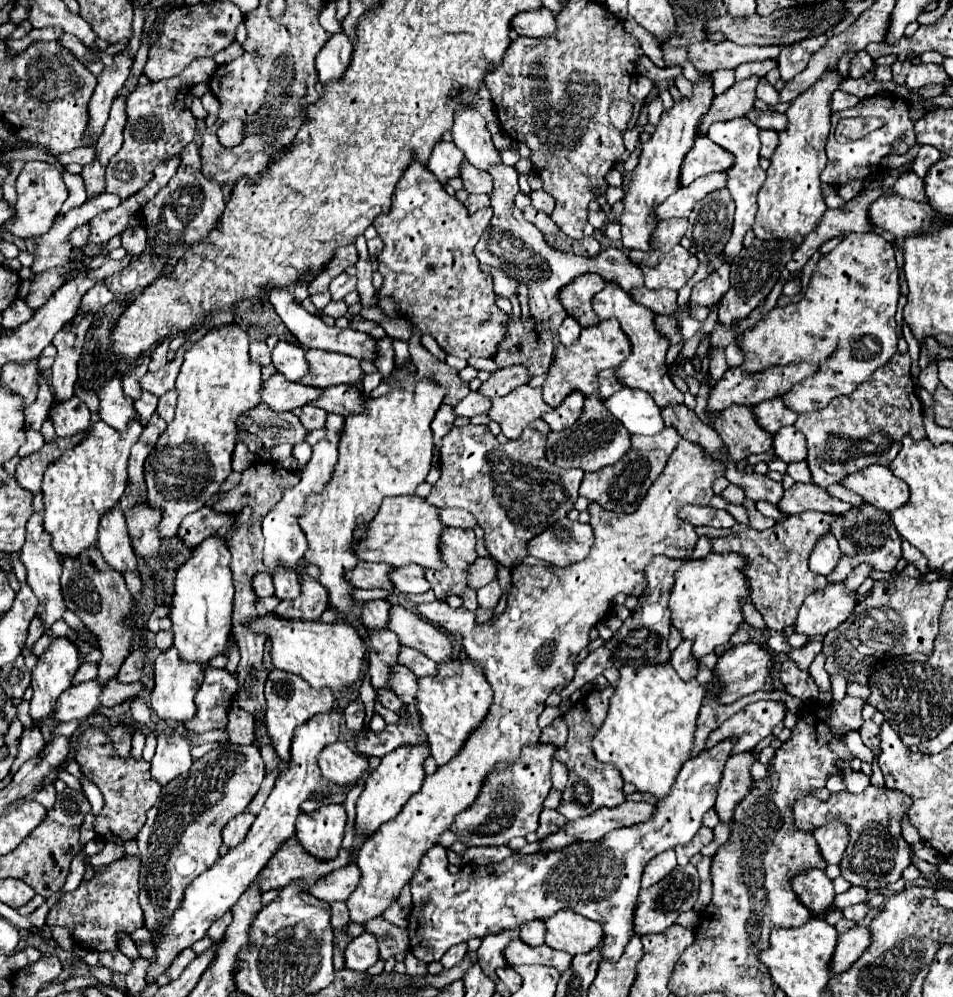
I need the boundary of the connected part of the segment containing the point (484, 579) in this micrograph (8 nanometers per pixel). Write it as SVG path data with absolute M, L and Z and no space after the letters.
M476 558L472 566L466 570L466 586L472 590L478 590L486 584L490 584L496 578L496 560L492 558Z

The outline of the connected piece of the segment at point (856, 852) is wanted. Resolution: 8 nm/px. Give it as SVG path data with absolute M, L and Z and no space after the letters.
M868 786L862 794L852 794L848 790L832 794L826 802L814 796L800 798L794 804L794 818L800 830L814 830L824 826L826 822L846 822L850 826L850 842L840 862L842 878L846 878L854 886L862 886L868 890L882 886L866 886L866 884L892 884L900 880L902 870L910 866L912 848L902 838L900 820L904 812L910 808L910 798L906 794L898 794L898 790L886 790Z

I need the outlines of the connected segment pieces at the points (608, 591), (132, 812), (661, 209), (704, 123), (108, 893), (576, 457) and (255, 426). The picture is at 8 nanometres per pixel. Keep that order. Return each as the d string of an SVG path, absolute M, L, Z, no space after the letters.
M680 440L676 450L670 454L666 468L654 480L654 484L650 486L648 494L644 496L636 512L614 514L614 512L600 508L596 502L588 504L590 526L594 530L594 544L592 544L590 554L582 562L576 562L566 568L548 568L544 564L536 564L536 566L520 564L518 568L514 568L508 606L502 614L496 616L496 620L488 620L486 624L476 624L474 612L466 608L450 608L446 602L438 602L438 600L416 606L418 614L424 616L434 626L450 634L464 636L464 650L470 660L476 660L484 668L484 676L494 690L494 702L486 718L482 720L482 724L470 734L470 738L466 738L466 742L462 744L462 750L450 762L438 766L438 770L432 776L424 778L420 792L410 798L410 802L402 808L402 812L396 818L382 824L370 838L366 838L356 858L356 866L360 868L362 878L346 902L352 922L364 924L366 920L374 916L382 916L382 912L398 898L402 886L410 882L414 870L418 870L418 862L422 854L426 854L426 850L434 846L434 840L450 828L450 822L454 822L454 816L466 810L470 802L474 802L474 798L478 796L478 790L482 788L486 774L494 770L494 764L504 762L504 760L516 760L522 746L538 742L540 738L538 716L544 710L544 700L556 686L560 686L562 682L570 682L574 678L574 656L580 654L580 650L590 644L590 638L588 638L590 628L594 628L600 620L606 620L612 614L608 612L610 600L620 592L640 596L640 592L644 590L644 568L654 556L664 554L668 558L680 558L680 560L690 558L698 542L698 536L696 536L694 526L686 526L686 522L680 522L676 514L686 504L708 506L710 498L714 496L712 482L720 476L722 476L722 466L718 466L716 462L710 462L710 458L706 458L706 454L702 454L702 450L694 446L694 442Z
M90 726L76 740L76 756L80 772L104 794L104 808L94 820L94 832L104 842L126 842L134 840L146 822L148 808L154 806L160 796L162 784L150 776L150 764L144 758L120 758L114 750L112 740L102 728Z
M726 172L708 174L706 178L700 178L700 180L692 182L690 186L676 190L670 198L666 198L662 204L658 204L654 208L654 216L658 220L688 218L688 214L694 210L698 200L702 200L708 192L714 192L724 186L726 186Z
M746 78L742 82L736 82L724 94L716 96L708 112L702 116L696 136L706 136L708 128L718 120L732 120L732 118L742 116L746 110L750 110L756 100L758 82L760 78Z
M124 856L90 882L82 882L74 892L68 892L50 910L46 924L58 924L70 930L72 938L90 950L116 950L118 932L134 932L144 926L144 916L138 904L138 874L140 860Z
M590 394L584 398L582 416L574 422L574 426L562 432L550 432L546 442L546 460L560 468L580 468L584 472L596 472L604 466L616 464L622 454L630 448L630 434L626 428L604 408L604 402L598 394Z
M262 404L242 414L242 418L236 420L236 428L248 434L254 434L264 442L266 446L264 458L270 458L272 446L282 444L282 442L298 444L308 434L308 430L302 428L302 424L292 412L274 414L274 410L266 410L266 406Z

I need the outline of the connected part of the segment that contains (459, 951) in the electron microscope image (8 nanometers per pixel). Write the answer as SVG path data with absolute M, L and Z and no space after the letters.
M458 944L458 946L454 946L454 948L450 948L444 956L442 956L442 966L444 966L444 970L450 970L452 966L456 966L462 958L464 958L464 954L468 952L468 946L466 944Z

